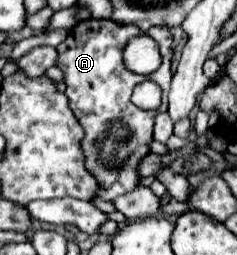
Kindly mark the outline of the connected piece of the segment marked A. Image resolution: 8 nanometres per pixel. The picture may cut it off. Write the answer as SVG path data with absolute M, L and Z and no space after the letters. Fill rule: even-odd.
M82 20L78 22L68 38L64 42L58 44L58 60L56 66L62 70L64 74L64 84L66 84L66 98L70 104L70 110L74 112L74 116L78 118L80 126L84 128L84 138L80 142L82 152L84 152L84 166L86 170L98 180L100 184L100 192L104 194L94 194L92 200L100 198L106 202L116 200L118 196L128 192L128 186L120 186L120 178L118 172L126 170L126 176L132 176L134 170L134 162L142 160L147 154L150 153L150 144L152 144L152 130L154 130L154 118L160 112L168 110L168 92L170 92L170 80L172 80L172 58L174 58L174 44L172 44L172 34L170 28L162 28L162 26L152 26L146 34L152 36L158 46L160 46L160 54L162 54L162 66L148 74L148 76L138 76L130 70L124 68L122 62L122 50L128 42L128 38L138 36L140 28L136 28L134 24L118 24L114 20ZM144 80L154 80L160 88L162 88L162 106L158 110L140 110L138 106L134 106L130 102L130 94L134 90L134 86L138 82ZM78 84L78 86L72 86ZM112 120L128 120L128 128L132 128L132 140L128 140L124 146L118 148L118 158L122 160L124 166L120 168L104 168L98 158L98 146L94 144L96 136L100 136L100 132L104 132L104 128L108 128L108 124Z

